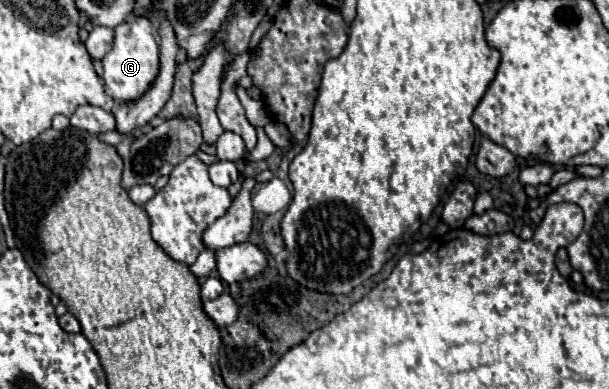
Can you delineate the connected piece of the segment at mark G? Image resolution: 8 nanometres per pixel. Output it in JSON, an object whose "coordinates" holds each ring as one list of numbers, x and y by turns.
{"coordinates":[[133,16,115,26,115,42,111,52,103,58,103,70,105,92,119,104,139,98,151,86,159,72,159,44,155,28,147,16]]}

